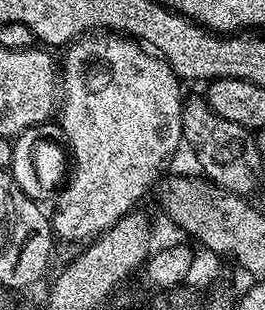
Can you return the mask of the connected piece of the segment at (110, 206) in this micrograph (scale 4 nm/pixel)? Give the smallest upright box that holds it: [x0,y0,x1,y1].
[51,36,183,243]

